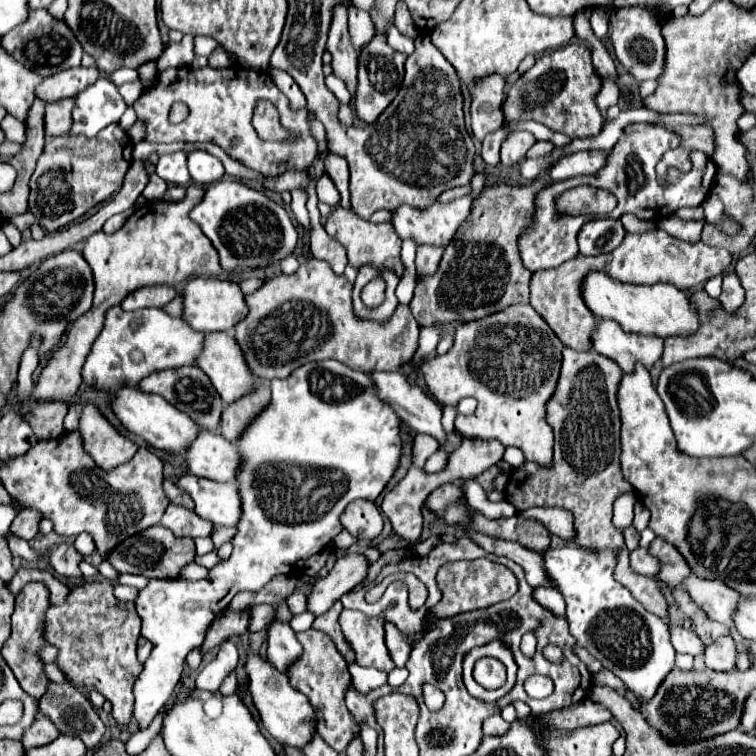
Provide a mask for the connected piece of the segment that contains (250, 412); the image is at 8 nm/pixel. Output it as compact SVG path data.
M259 379L257 383L259 383L257 391L253 391L251 395L227 405L225 411L223 411L221 433L231 443L237 443L237 439L247 429L247 425L267 407L267 401L271 399L271 391L269 391L267 381Z

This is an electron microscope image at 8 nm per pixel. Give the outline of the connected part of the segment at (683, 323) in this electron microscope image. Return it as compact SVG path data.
M591 271L583 283L583 299L597 319L613 319L627 333L665 339L675 335L691 335L699 329L699 315L689 295L671 283L631 285L619 283L601 271Z

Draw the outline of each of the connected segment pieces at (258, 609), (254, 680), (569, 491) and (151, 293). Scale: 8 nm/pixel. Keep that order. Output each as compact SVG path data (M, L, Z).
M255 605L251 609L251 625L249 625L249 631L261 631L261 629L267 629L273 621L273 613L275 613L275 607L273 605Z
M249 655L247 657L247 673L249 673L249 689L253 695L253 703L259 711L259 717L269 731L273 739L277 739L281 745L289 745L295 749L303 749L313 741L313 735L317 731L317 719L315 709L309 703L309 699L293 689L289 685L289 679L281 673L277 673L263 655Z
M565 347L563 349L563 367L561 367L561 377L555 395L551 397L547 405L547 423L555 431L555 455L553 455L553 465L543 469L543 465L535 463L525 463L523 467L513 469L509 475L509 485L505 489L505 499L515 505L517 511L529 509L529 507L561 507L573 513L575 517L575 527L579 529L579 547L583 549L613 549L619 551L623 549L623 533L615 529L611 523L613 517L613 501L633 489L631 483L623 479L623 473L619 469L619 455L621 455L621 437L619 437L619 407L615 401L619 381L623 373L619 373L619 365L615 361L599 355L597 351L575 351Z
M153 285L153 287L143 287L133 291L127 301L121 303L125 311L135 311L135 309L147 309L147 307L163 307L167 301L173 301L177 297L177 291L169 285Z

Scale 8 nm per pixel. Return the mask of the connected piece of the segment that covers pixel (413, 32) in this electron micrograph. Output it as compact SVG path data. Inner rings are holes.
M399 3L397 5L397 11L395 11L395 27L403 33L403 35L409 35L409 37L417 37L417 29L415 29L415 25L413 25L413 19L411 19L411 15L409 15L409 9L407 9L407 5L405 3Z

